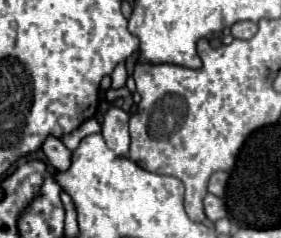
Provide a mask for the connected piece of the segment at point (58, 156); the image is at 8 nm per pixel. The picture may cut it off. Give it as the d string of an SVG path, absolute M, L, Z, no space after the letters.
M48 137L42 145L42 151L46 153L50 165L56 169L56 171L66 171L72 163L72 151L68 151L60 139L56 137Z

